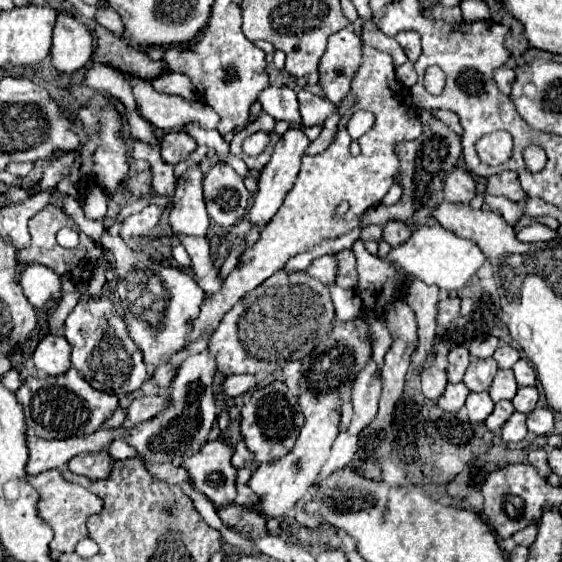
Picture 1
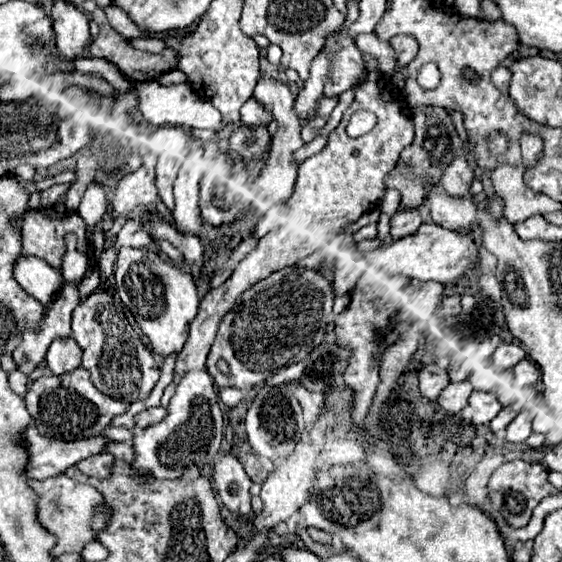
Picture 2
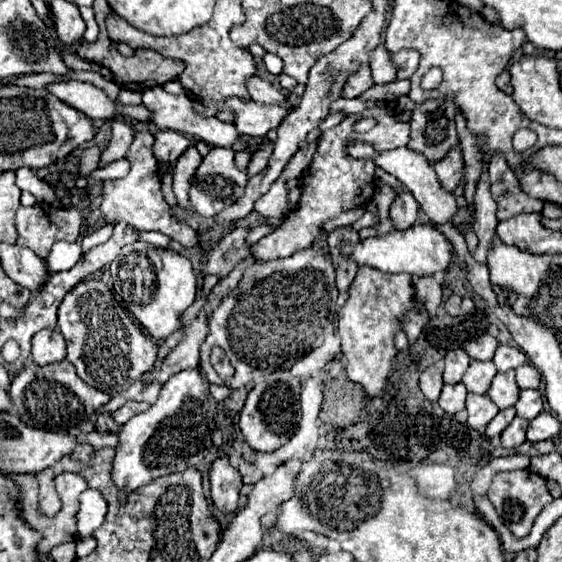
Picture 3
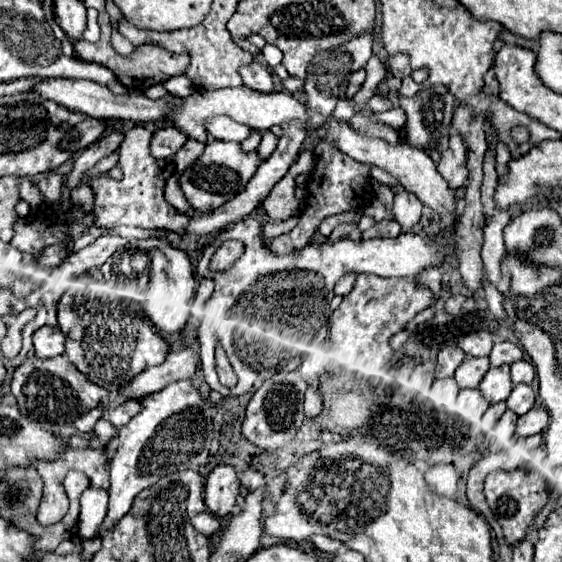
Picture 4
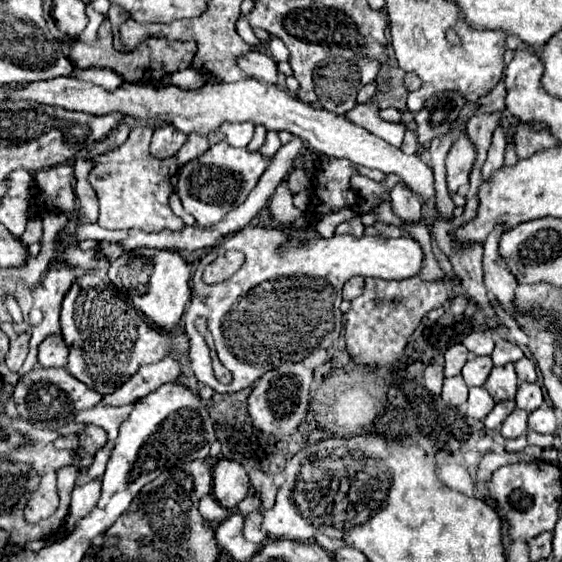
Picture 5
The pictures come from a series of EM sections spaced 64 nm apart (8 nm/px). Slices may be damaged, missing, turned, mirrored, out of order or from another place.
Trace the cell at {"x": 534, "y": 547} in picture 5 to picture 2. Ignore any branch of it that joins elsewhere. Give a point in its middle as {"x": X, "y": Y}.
{"x": 522, "y": 550}

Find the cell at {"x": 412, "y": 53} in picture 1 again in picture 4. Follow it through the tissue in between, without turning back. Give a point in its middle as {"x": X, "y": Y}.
{"x": 401, "y": 67}

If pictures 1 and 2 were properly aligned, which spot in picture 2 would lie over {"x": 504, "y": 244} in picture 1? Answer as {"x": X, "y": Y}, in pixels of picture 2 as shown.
{"x": 505, "y": 241}

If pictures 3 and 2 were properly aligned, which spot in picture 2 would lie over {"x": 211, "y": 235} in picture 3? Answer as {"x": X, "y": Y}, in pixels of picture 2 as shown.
{"x": 210, "y": 241}

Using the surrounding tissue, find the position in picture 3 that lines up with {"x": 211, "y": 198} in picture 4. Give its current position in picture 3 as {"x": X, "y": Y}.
{"x": 210, "y": 204}

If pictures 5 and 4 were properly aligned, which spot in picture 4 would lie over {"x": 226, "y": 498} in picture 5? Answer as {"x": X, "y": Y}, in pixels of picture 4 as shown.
{"x": 217, "y": 507}

